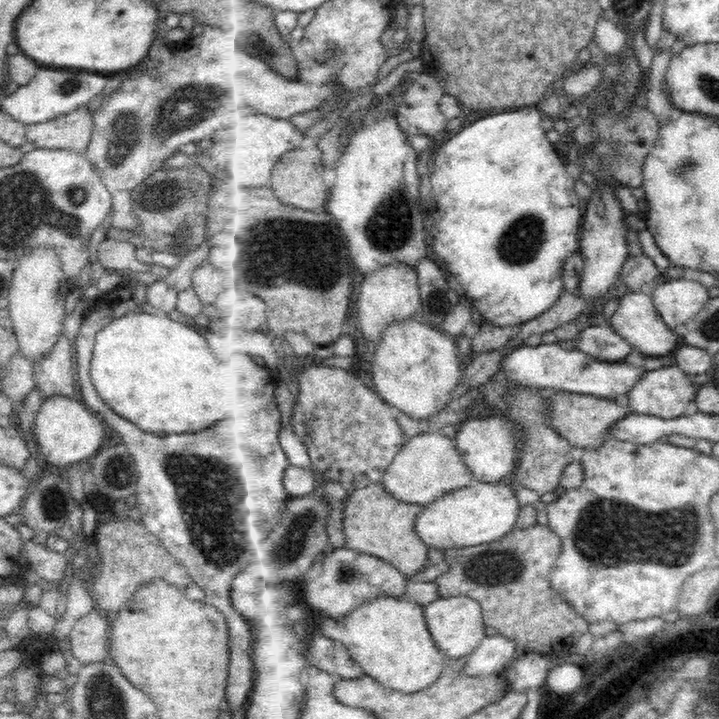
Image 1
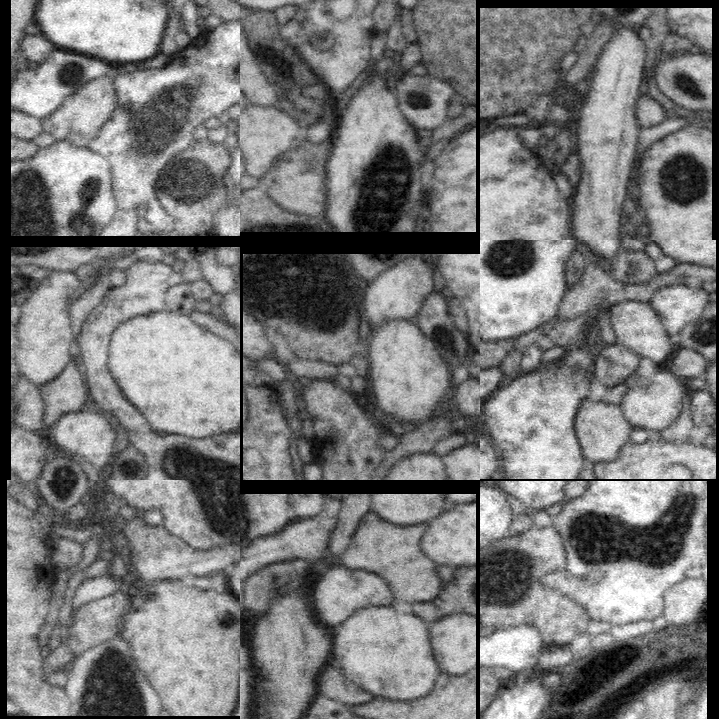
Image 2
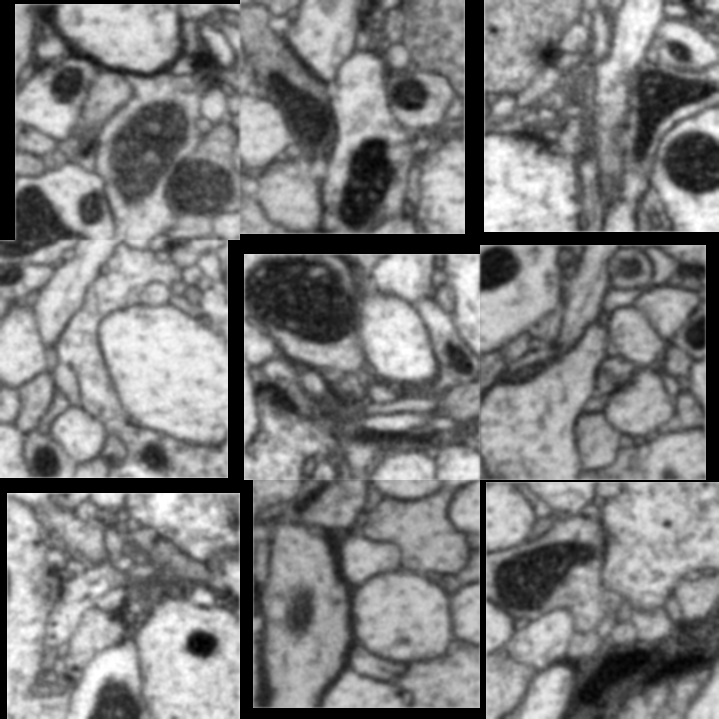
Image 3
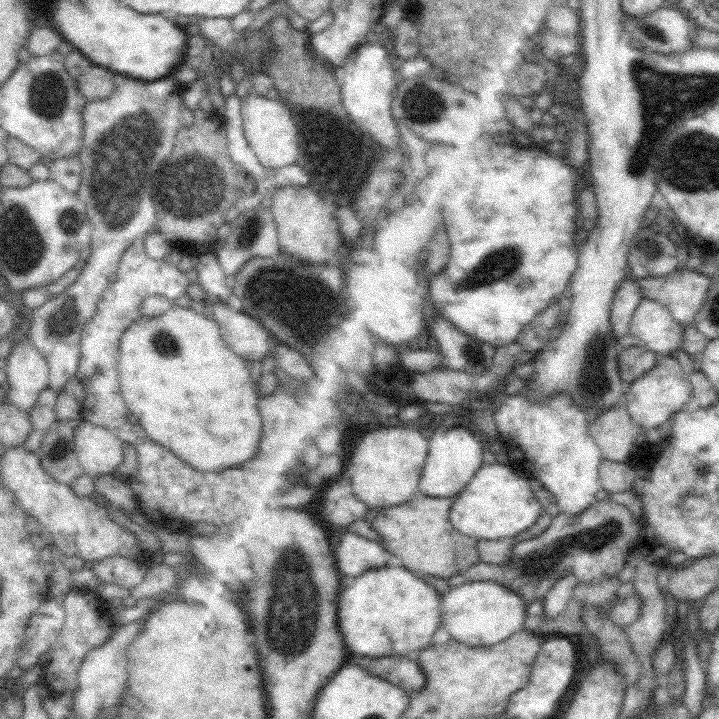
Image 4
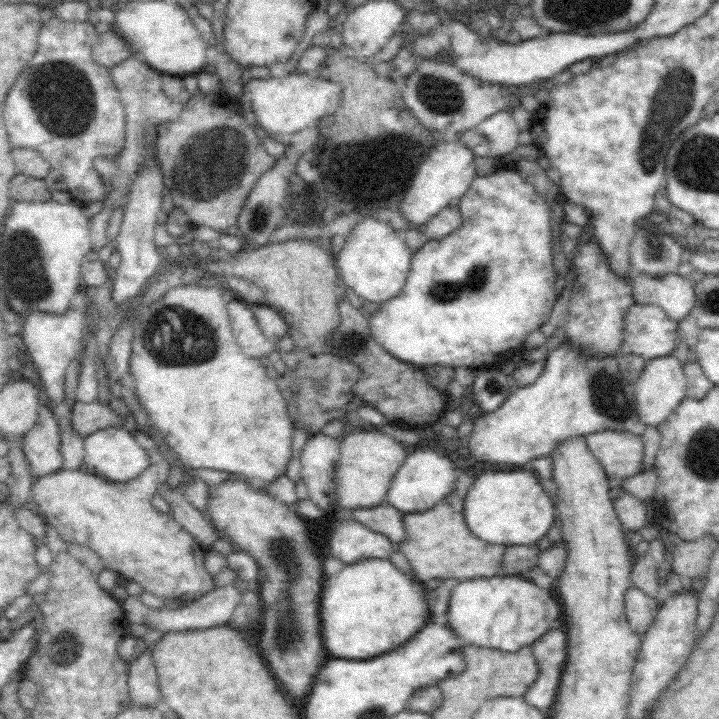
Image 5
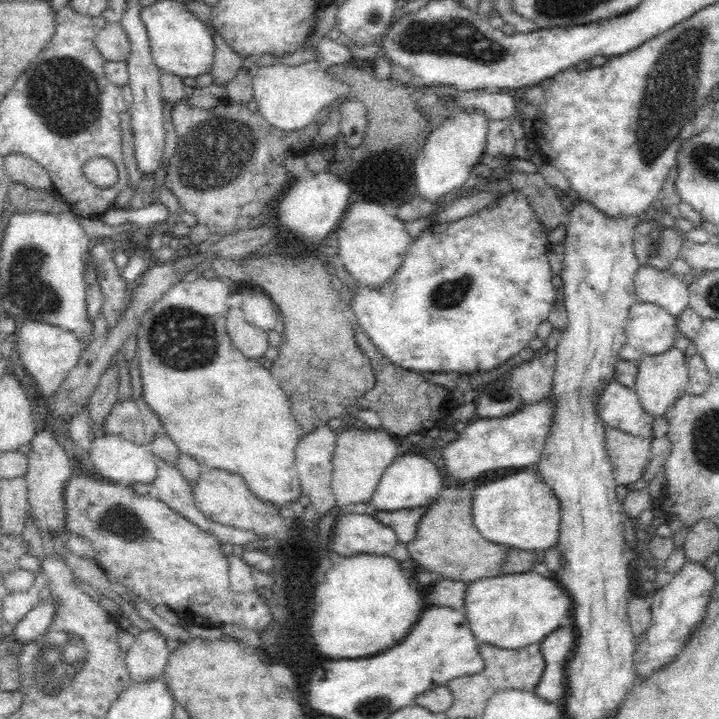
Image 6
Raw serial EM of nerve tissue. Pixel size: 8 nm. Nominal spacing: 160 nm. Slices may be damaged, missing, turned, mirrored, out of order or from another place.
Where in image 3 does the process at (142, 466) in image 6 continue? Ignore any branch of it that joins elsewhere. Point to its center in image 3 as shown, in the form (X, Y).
(82, 436)

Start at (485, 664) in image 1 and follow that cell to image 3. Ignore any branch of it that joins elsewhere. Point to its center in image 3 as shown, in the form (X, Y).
(544, 641)

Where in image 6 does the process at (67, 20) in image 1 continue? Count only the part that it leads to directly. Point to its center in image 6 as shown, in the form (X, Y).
(180, 43)

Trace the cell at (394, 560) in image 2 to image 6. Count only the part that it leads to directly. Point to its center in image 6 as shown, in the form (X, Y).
(447, 542)

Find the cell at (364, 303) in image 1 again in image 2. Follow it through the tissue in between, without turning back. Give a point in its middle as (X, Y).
(396, 295)

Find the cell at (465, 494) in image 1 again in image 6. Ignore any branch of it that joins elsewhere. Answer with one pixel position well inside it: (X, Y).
(520, 511)

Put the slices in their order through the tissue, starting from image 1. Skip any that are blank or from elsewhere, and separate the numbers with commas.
1, 2, 3, 4, 5, 6

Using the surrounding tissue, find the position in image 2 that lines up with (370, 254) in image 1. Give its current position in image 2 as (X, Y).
(374, 277)

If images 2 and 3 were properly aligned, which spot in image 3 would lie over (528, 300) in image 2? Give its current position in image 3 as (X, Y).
(519, 305)

